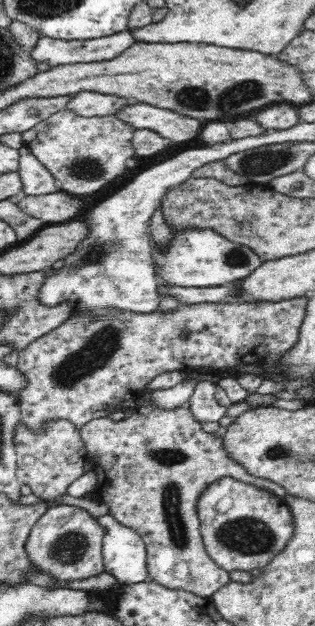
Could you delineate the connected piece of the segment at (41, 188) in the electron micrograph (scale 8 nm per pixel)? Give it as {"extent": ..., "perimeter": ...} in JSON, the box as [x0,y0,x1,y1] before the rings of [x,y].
{"extent":[18,145,60,196],"perimeter":[[[26,145],[19,149],[18,172],[26,196],[46,195],[60,191],[50,170],[36,159]]]}

